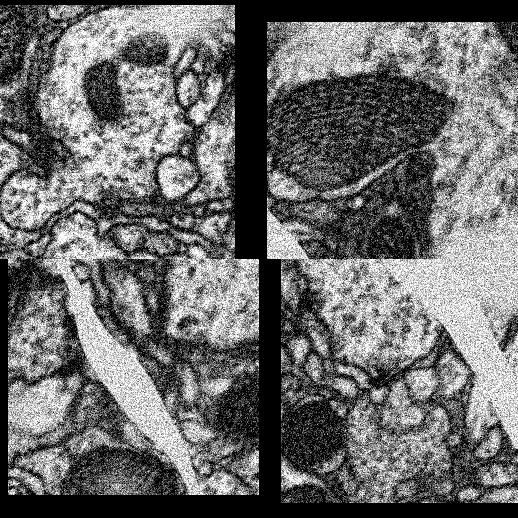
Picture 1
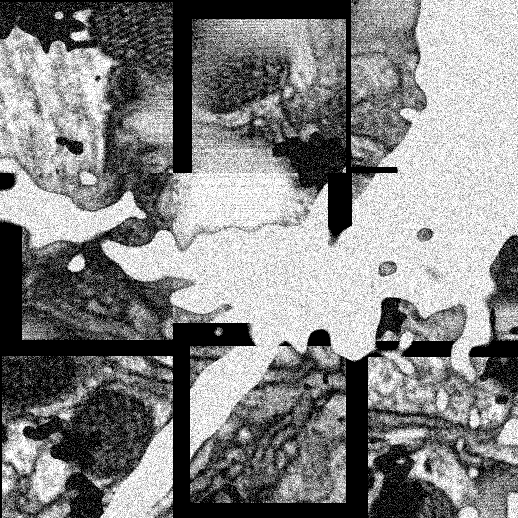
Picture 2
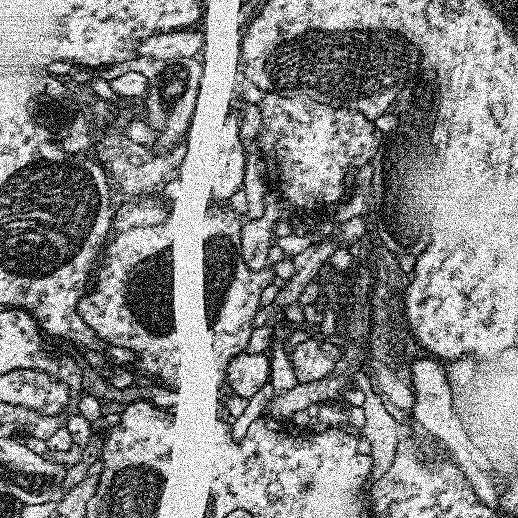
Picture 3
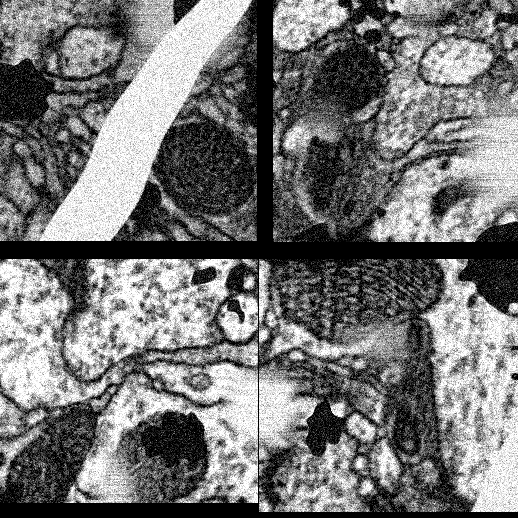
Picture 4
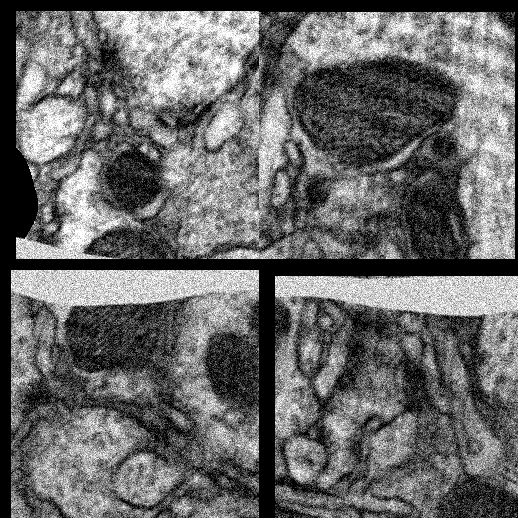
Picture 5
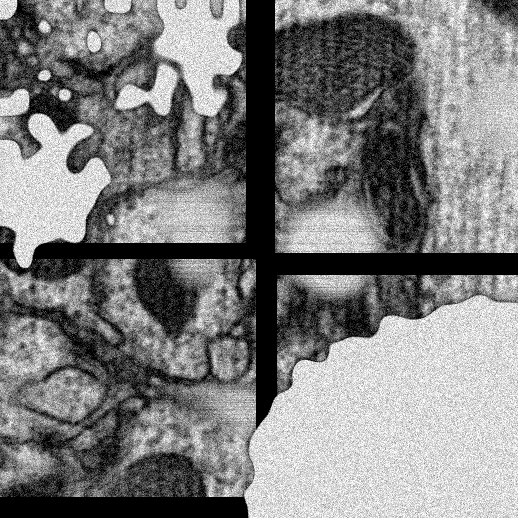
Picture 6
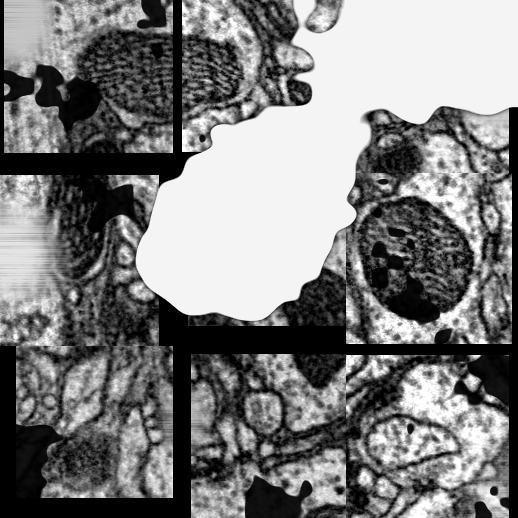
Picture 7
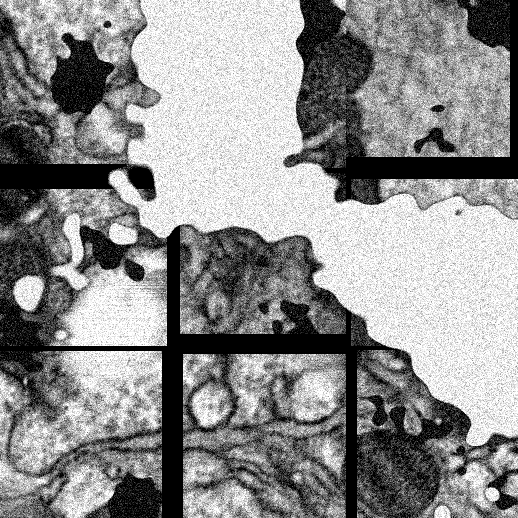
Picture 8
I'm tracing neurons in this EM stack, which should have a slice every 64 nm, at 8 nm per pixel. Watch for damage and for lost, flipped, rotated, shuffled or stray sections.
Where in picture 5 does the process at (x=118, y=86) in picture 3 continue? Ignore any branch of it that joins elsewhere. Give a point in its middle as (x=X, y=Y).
(x=227, y=124)

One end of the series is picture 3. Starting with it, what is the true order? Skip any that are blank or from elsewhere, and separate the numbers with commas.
3, 7, 6, 5, 1, 8, 4, 2

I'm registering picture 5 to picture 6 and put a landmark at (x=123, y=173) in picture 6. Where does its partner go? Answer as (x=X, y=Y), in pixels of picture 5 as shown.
(x=212, y=234)

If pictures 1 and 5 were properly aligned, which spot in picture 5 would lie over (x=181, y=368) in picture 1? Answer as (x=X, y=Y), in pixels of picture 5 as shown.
(x=503, y=419)

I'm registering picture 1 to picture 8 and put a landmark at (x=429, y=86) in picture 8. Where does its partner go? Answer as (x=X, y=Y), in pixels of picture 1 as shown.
(x=508, y=140)

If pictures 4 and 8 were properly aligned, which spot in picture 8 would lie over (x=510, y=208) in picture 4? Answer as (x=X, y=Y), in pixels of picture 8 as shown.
(x=198, y=278)

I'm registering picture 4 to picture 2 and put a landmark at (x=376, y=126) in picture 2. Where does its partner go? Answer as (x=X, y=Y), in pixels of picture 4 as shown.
(x=437, y=110)

